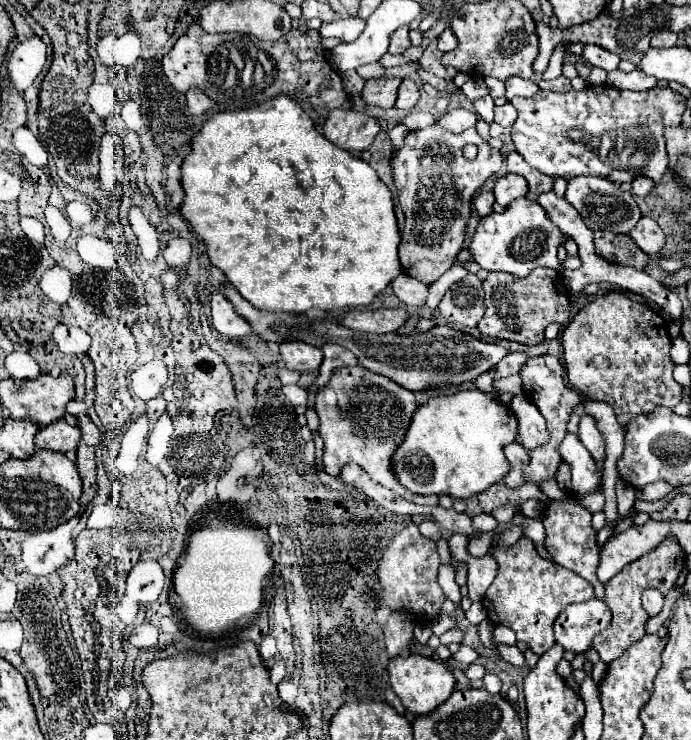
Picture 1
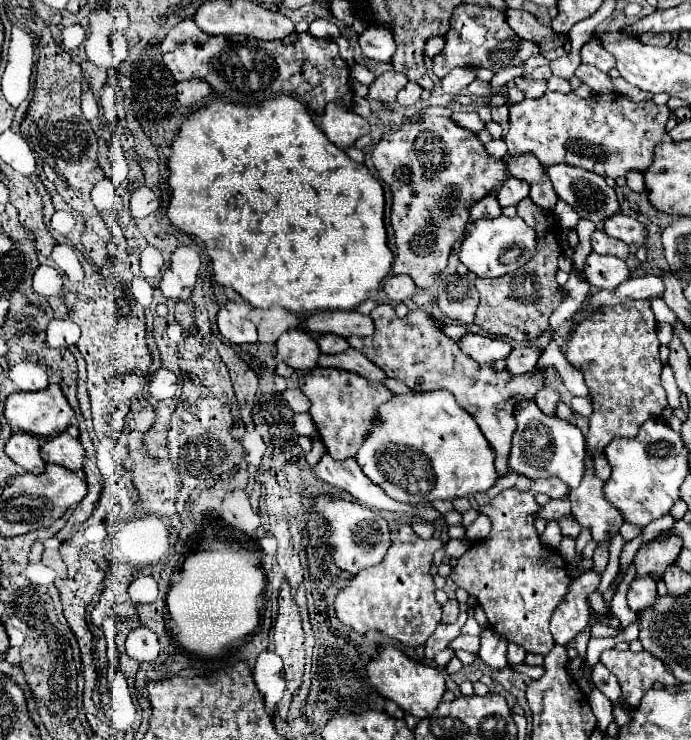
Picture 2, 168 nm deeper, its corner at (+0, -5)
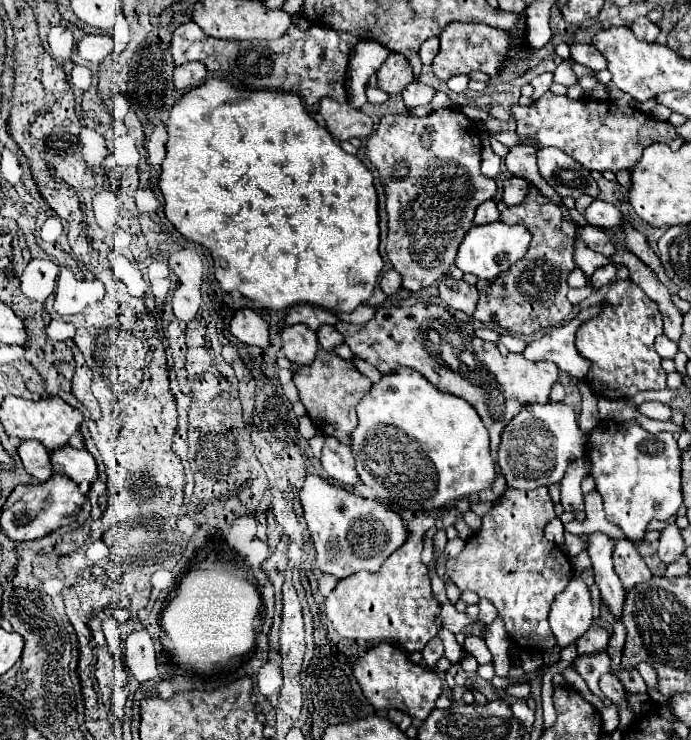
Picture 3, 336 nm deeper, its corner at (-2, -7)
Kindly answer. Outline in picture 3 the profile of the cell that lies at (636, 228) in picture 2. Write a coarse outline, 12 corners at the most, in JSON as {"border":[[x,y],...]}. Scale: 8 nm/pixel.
{"border":[[594,201],[584,219],[590,225],[620,229],[622,213],[614,205]]}

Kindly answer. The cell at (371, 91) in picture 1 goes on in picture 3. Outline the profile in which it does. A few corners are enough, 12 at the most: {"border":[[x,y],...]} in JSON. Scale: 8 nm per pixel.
{"border":[[390,53],[378,69],[380,89],[398,97],[414,81],[410,63]]}

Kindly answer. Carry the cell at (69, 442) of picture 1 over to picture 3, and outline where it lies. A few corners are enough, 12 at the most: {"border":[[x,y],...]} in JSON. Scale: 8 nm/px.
{"border":[[70,445],[50,455],[54,473],[74,483],[94,483],[96,461]]}

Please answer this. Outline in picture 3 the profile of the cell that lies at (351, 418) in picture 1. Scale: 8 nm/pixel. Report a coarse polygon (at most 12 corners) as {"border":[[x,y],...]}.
{"border":[[320,349],[294,373],[318,433],[350,443],[372,381]]}

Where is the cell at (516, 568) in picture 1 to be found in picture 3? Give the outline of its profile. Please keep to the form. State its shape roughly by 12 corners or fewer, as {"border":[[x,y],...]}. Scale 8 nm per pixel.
{"border":[[548,487],[506,491],[446,575],[548,651],[572,579]]}

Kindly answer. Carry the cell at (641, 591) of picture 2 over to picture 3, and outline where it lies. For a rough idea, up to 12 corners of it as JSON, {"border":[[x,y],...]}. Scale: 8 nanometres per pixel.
{"border":[[614,539],[612,557],[626,591],[650,579],[636,545]]}

